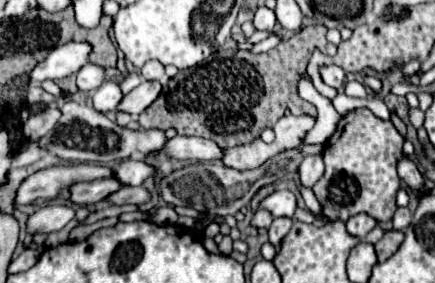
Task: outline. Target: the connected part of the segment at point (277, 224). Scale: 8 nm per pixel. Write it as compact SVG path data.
M286 217L274 219L272 225L270 225L270 243L280 245L280 241L288 235L290 227L292 227L292 219L286 219Z

